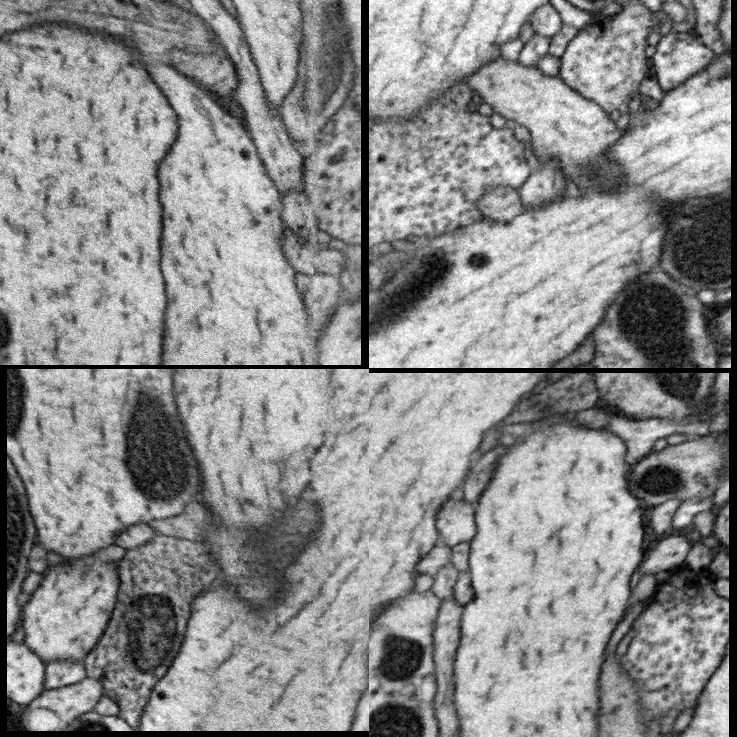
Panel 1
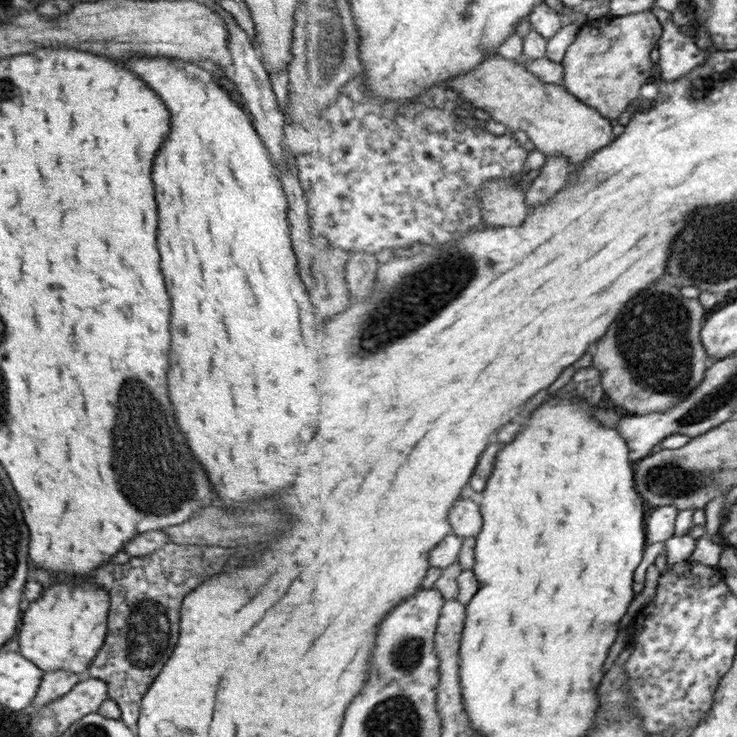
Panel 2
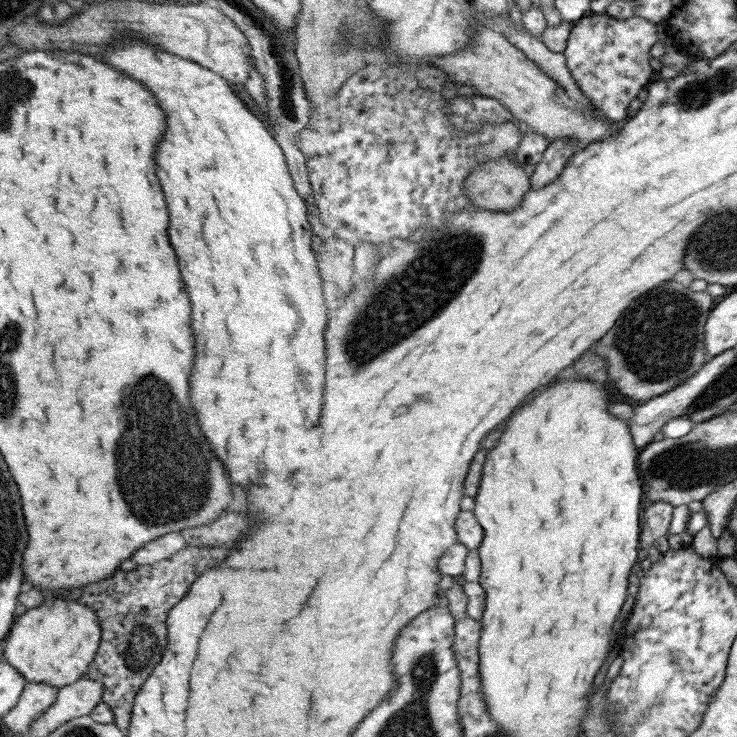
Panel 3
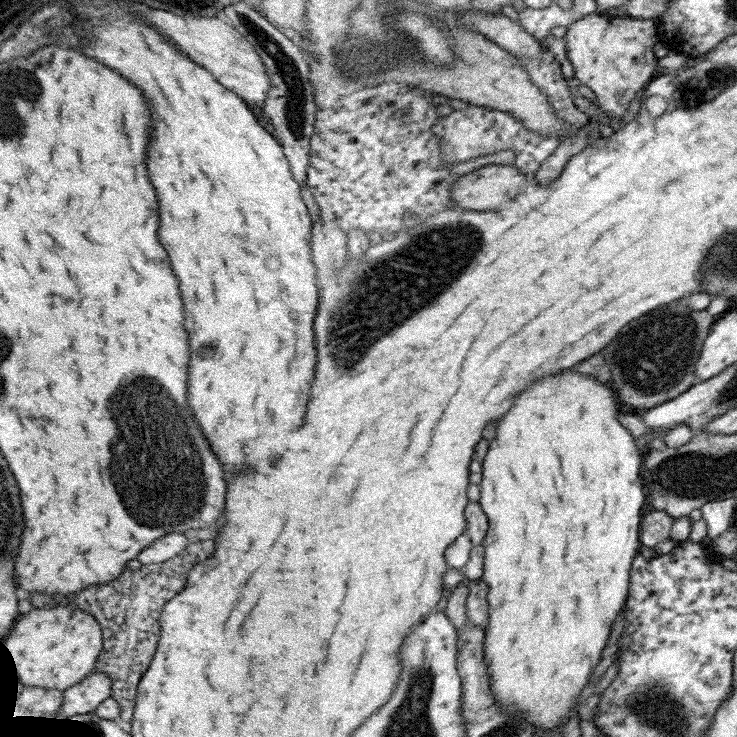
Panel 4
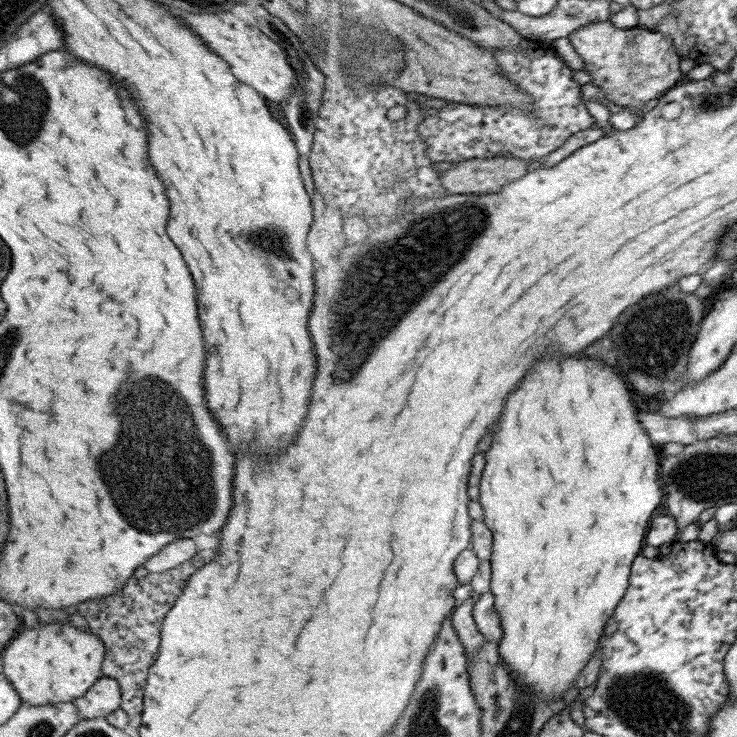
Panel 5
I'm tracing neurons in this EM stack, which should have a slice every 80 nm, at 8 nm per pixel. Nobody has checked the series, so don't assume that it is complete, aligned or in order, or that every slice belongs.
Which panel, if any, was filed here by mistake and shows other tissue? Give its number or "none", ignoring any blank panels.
none

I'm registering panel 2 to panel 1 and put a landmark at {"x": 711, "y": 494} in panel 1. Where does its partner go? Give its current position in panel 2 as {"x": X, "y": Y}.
{"x": 711, "y": 496}

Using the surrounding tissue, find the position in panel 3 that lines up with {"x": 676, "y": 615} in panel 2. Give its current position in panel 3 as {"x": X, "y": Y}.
{"x": 672, "y": 616}

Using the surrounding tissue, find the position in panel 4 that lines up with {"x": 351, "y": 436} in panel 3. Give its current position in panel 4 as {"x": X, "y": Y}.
{"x": 346, "y": 431}

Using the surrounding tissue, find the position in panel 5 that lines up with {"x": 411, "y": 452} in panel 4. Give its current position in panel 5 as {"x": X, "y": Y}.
{"x": 413, "y": 465}

